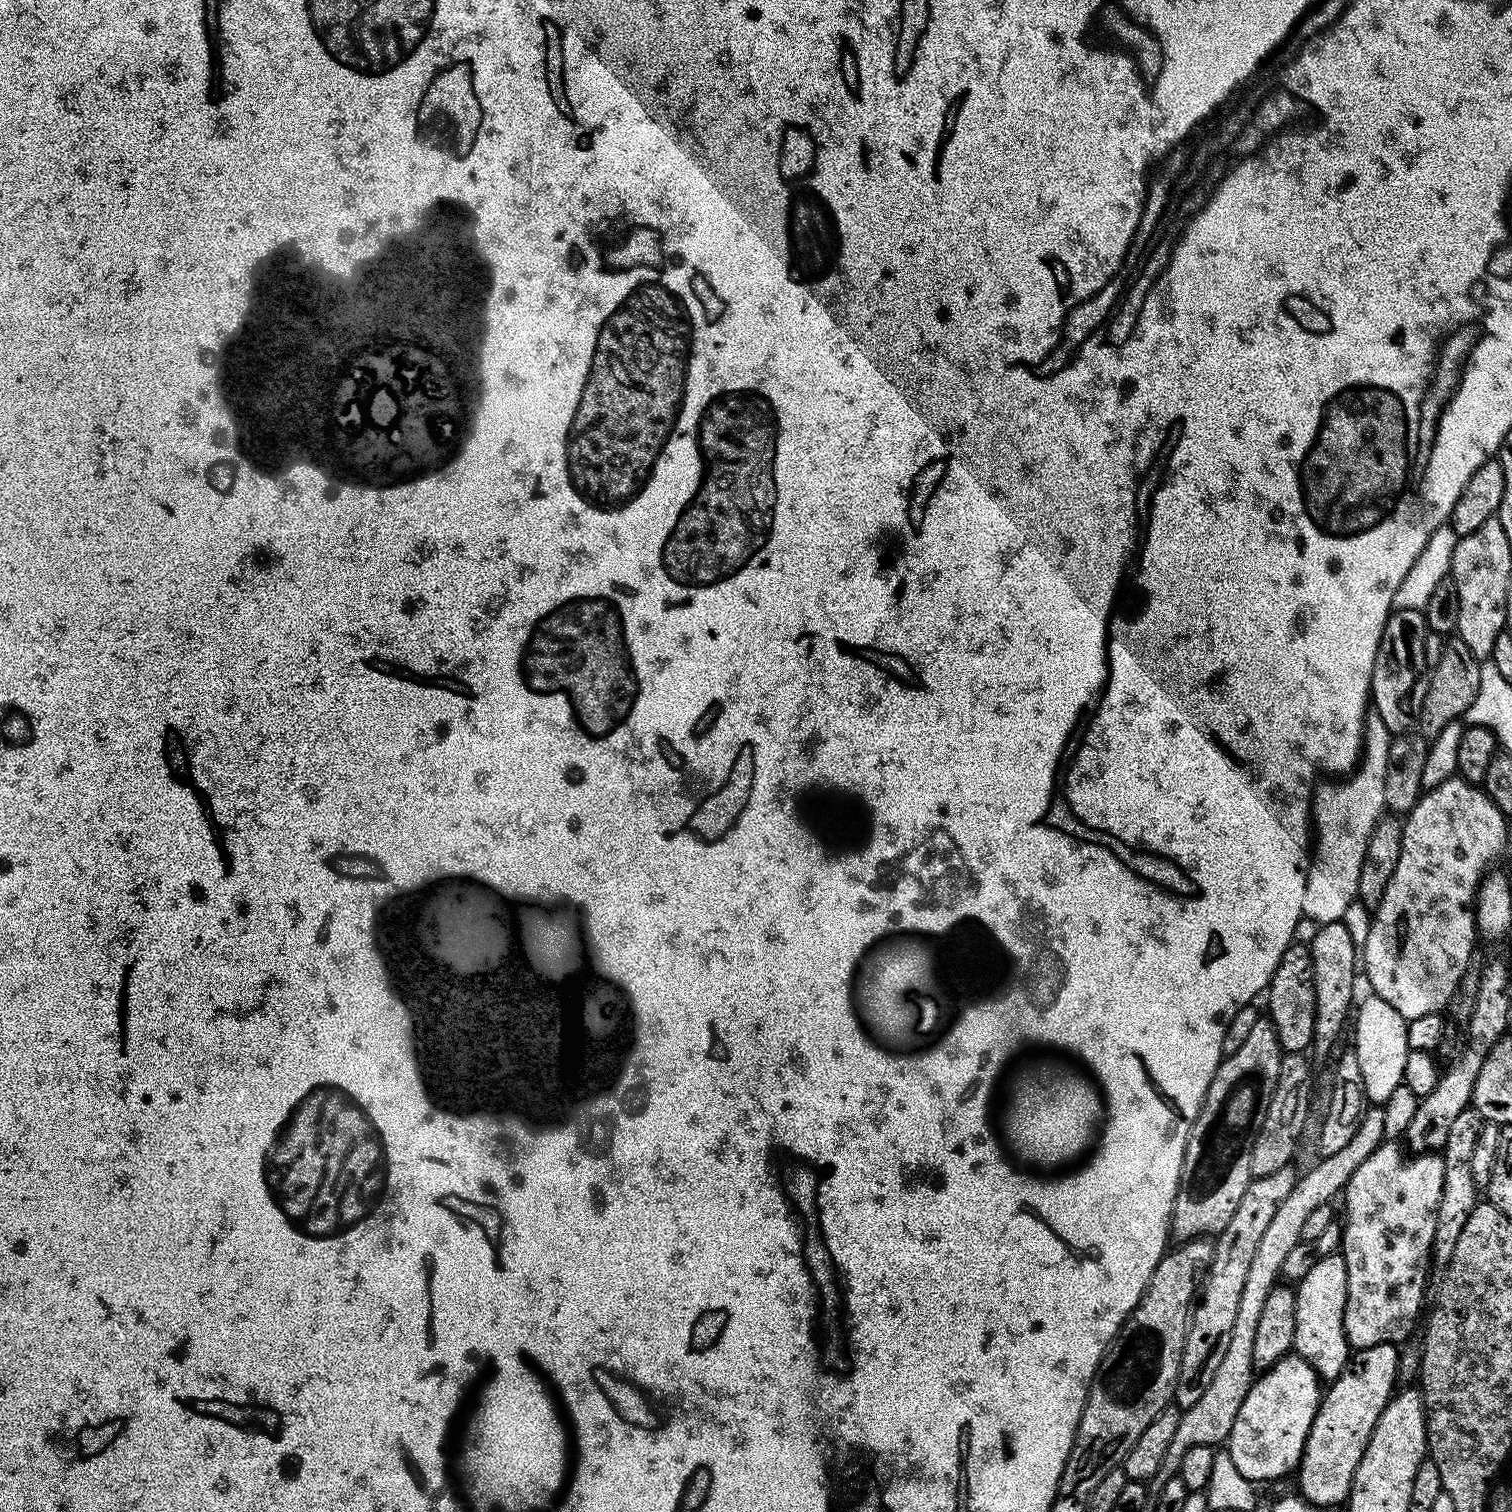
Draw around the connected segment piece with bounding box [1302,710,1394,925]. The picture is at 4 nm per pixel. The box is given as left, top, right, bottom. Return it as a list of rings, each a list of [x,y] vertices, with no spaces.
[[[1375,710],[1369,711],[1364,722],[1364,747],[1362,749],[1362,755],[1360,757],[1360,763],[1358,767],[1344,780],[1341,784],[1324,784],[1321,783],[1319,787],[1315,789],[1312,797],[1312,822],[1314,825],[1314,859],[1308,866],[1308,881],[1306,882],[1306,895],[1302,897],[1302,910],[1305,916],[1314,918],[1319,924],[1329,924],[1335,920],[1343,920],[1346,914],[1346,908],[1350,906],[1352,900],[1358,897],[1358,878],[1362,874],[1362,866],[1365,864],[1368,858],[1368,846],[1373,843],[1374,835],[1372,831],[1376,828],[1376,823],[1380,820],[1380,815],[1385,815],[1386,809],[1384,806],[1384,795],[1386,794],[1386,758],[1390,758],[1390,746],[1392,745],[1394,736],[1393,733],[1388,731],[1386,722],[1382,722],[1382,718]]]

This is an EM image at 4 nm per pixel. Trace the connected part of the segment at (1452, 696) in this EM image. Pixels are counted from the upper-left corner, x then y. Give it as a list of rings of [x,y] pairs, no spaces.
[[[1455,634],[1449,635],[1442,646],[1442,658],[1431,665],[1428,678],[1428,689],[1422,698],[1418,717],[1419,735],[1433,738],[1441,734],[1448,722],[1461,719],[1467,708],[1478,695],[1480,667],[1482,661],[1470,654],[1470,649],[1462,638]]]

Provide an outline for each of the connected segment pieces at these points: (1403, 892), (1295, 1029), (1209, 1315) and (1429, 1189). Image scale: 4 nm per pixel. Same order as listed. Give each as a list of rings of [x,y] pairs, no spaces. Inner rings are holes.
[[[1459,778],[1427,789],[1403,820],[1394,874],[1390,874],[1382,902],[1371,913],[1369,934],[1362,947],[1362,972],[1368,975],[1368,984],[1372,987],[1369,989],[1410,1021],[1422,1018],[1422,1014],[1443,1013],[1462,982],[1462,974],[1466,974],[1467,962],[1478,944],[1473,908],[1476,889],[1492,866],[1488,864],[1505,855],[1509,821],[1483,787]]]
[[[1293,943],[1282,954],[1278,970],[1266,989],[1268,996],[1267,1019],[1271,1020],[1284,1052],[1307,1053],[1314,1034],[1314,978],[1312,977],[1312,949],[1308,944]]]
[[[1289,1166],[1274,1170],[1274,1174],[1269,1176],[1255,1177],[1246,1194],[1242,1194],[1242,1202],[1238,1202],[1234,1218],[1230,1218],[1219,1236],[1215,1237],[1212,1261],[1202,1281],[1198,1303],[1190,1312],[1182,1362],[1178,1366],[1178,1378],[1172,1391],[1175,1407],[1181,1410],[1194,1406],[1194,1402],[1198,1402],[1202,1394],[1206,1394],[1206,1389],[1226,1354],[1230,1330],[1234,1326],[1234,1317],[1238,1315],[1238,1302],[1242,1299],[1246,1274],[1250,1271],[1250,1262],[1253,1261],[1254,1253],[1258,1250],[1258,1241],[1262,1239],[1267,1224],[1274,1218],[1282,1198],[1286,1198],[1286,1194],[1294,1190],[1298,1177],[1298,1172],[1294,1169],[1295,1167]]]
[[[1381,1146],[1348,1179],[1343,1197],[1342,1255],[1346,1262],[1346,1282],[1350,1286],[1344,1311],[1344,1333],[1352,1350],[1379,1344],[1399,1345],[1420,1316],[1420,1299],[1424,1296],[1424,1279],[1430,1268],[1432,1235],[1442,1194],[1444,1158],[1440,1154],[1416,1154],[1411,1158],[1413,1160],[1404,1160],[1396,1146]]]

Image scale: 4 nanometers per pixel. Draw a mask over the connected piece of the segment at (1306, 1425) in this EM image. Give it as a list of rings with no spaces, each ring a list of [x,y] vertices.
[[[1295,1354],[1283,1356],[1267,1372],[1261,1372],[1253,1379],[1250,1394],[1246,1394],[1246,1402],[1242,1402],[1238,1418],[1234,1418],[1234,1430],[1230,1430],[1226,1441],[1226,1450],[1243,1478],[1253,1482],[1280,1480],[1287,1472],[1295,1473],[1299,1469],[1306,1438],[1310,1434],[1310,1426],[1314,1422],[1314,1414],[1320,1405],[1321,1395],[1320,1377],[1306,1361]]]

